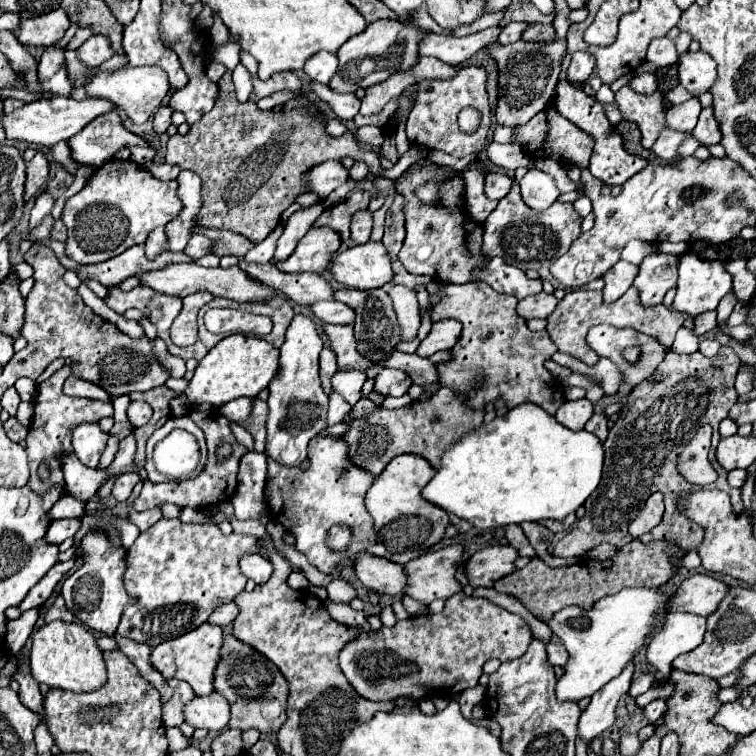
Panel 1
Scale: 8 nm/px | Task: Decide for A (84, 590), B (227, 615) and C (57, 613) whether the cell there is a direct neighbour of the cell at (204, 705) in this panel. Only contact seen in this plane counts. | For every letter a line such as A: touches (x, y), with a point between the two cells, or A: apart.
A: apart
B: apart
C: apart

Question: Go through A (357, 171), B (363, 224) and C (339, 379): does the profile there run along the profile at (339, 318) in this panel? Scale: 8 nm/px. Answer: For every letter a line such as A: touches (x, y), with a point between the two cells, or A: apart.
A: apart
B: apart
C: apart

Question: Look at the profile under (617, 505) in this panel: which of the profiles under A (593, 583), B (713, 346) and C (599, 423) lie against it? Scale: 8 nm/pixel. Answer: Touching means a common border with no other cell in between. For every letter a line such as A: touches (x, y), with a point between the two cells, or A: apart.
A: touches (662, 541)
B: touches (710, 357)
C: touches (608, 433)

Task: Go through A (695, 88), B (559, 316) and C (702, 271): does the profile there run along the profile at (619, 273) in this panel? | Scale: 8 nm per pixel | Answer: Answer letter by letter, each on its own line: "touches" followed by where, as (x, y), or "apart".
A: apart
B: touches (617, 299)
C: apart

